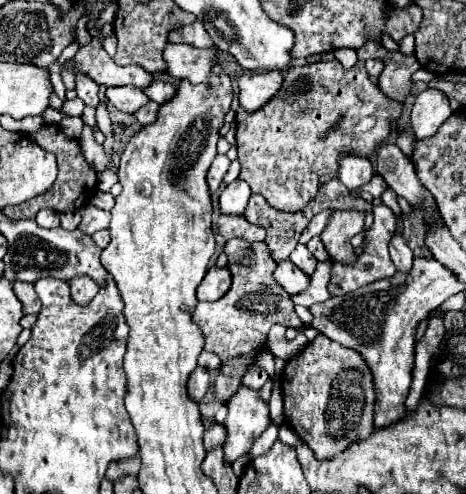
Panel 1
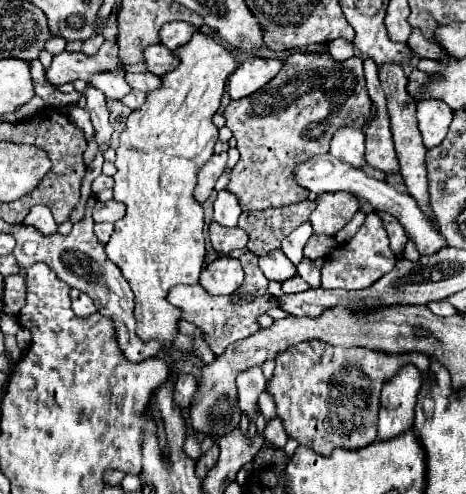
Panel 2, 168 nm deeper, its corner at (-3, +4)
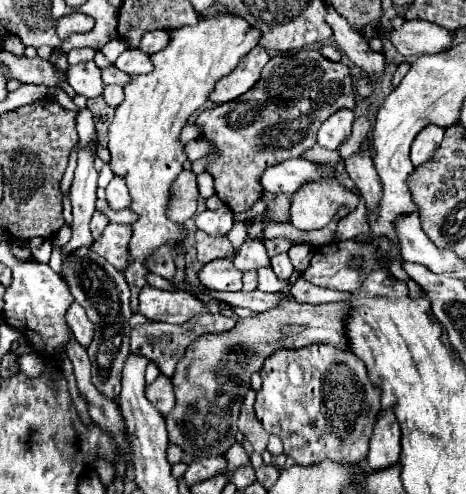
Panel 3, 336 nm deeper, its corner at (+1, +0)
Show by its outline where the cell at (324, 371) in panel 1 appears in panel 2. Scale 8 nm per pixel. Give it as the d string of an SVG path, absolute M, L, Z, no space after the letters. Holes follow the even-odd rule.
M320 340L300 342L276 356L274 376L268 380L268 390L276 402L276 414L282 418L290 438L328 456L334 448L364 448L376 440L380 390L404 364L414 364L424 375L429 372L430 357L420 352L388 354L368 348L338 348Z

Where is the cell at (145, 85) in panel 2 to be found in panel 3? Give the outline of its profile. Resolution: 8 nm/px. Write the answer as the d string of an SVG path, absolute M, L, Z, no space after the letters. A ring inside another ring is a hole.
M108 66L108 68L102 68L102 80L104 84L116 84L116 86L126 86L130 82L130 76L120 72L118 68L114 66Z

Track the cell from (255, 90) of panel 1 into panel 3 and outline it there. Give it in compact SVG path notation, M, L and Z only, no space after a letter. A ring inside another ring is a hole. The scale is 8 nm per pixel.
M260 46L252 48L246 56L242 56L240 66L236 66L228 76L220 78L216 82L216 90L212 90L212 96L208 96L214 104L224 104L240 94L248 92L260 78L260 72L264 64L270 60L268 52Z

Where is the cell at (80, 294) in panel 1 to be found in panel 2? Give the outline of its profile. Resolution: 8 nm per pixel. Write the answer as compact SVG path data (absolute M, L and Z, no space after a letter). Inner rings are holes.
M76 288L70 290L70 298L72 298L72 310L78 316L90 316L96 312L96 306L92 304L92 298L86 292L78 292Z

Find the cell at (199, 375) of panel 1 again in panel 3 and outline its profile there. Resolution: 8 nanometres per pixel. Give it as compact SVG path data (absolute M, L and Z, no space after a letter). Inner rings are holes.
M158 376L152 384L146 386L146 396L148 400L156 406L156 410L160 414L168 414L174 408L174 390L172 390L172 382L166 376Z

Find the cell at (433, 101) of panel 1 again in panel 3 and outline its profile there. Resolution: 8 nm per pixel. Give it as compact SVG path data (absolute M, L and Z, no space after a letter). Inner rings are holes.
M428 126L420 132L420 136L416 136L412 150L410 150L410 160L412 160L414 168L422 166L424 162L428 162L434 156L436 148L442 142L442 136L444 136L444 128L436 128L436 126Z

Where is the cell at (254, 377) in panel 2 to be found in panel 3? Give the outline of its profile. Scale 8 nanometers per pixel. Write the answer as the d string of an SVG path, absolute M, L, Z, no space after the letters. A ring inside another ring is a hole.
M250 388L244 402L242 402L242 410L238 416L238 428L244 434L244 438L252 444L254 452L262 454L266 450L270 434L264 432L264 428L260 426L260 422L254 416L254 396L256 396L256 392Z

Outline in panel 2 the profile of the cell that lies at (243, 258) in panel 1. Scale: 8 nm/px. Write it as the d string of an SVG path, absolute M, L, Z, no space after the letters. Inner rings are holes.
M246 252L240 256L240 262L246 272L246 278L244 278L242 286L238 288L238 292L228 296L230 300L222 298L222 296L210 296L206 292L200 294L202 288L198 284L196 286L182 284L182 286L176 286L168 292L168 302L182 310L184 320L196 324L204 332L204 338L210 344L214 354L222 354L232 342L238 342L238 340L248 338L254 332L258 332L260 330L258 318L262 314L266 314L270 308L278 306L278 300L268 292L268 278L258 268L258 256L252 252Z

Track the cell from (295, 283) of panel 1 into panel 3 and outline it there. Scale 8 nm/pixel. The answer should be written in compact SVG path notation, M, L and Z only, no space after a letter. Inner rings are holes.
M246 240L232 258L234 266L240 270L258 270L258 268L270 268L270 258L266 254L266 248L258 240Z

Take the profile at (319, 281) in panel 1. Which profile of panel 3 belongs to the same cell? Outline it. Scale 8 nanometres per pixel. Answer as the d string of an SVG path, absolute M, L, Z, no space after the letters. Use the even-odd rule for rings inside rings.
M260 268L258 270L258 290L262 292L278 292L280 288L284 288L288 282L282 282L274 276L272 268Z

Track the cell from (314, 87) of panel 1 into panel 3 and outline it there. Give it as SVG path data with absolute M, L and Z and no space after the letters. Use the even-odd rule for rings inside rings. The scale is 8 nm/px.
M300 50L292 56L272 56L268 64L262 68L260 80L246 92L232 102L214 106L204 110L196 118L196 126L202 128L202 138L212 142L214 150L218 152L216 162L206 164L206 172L214 178L216 196L230 206L232 212L244 212L254 206L254 202L262 196L262 186L258 182L260 174L282 160L298 158L304 150L316 144L316 132L322 122L338 112L340 108L354 110L354 86L350 68L342 62L330 62L318 50Z

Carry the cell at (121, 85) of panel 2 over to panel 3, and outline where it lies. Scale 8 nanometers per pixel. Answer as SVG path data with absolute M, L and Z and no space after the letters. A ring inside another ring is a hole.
M92 60L68 66L68 84L76 90L76 94L82 94L86 98L100 96L104 88L100 80L100 68Z

